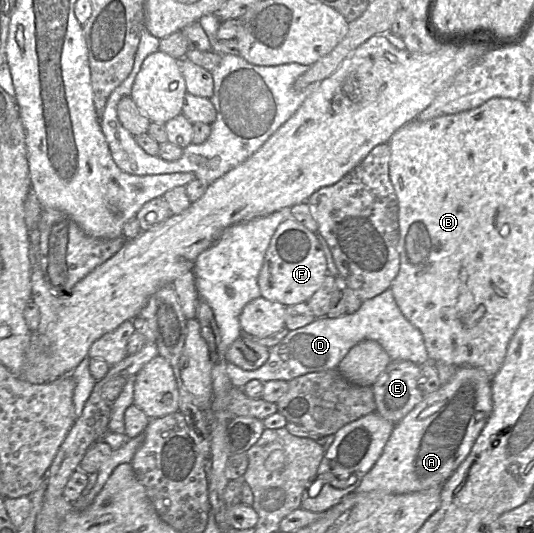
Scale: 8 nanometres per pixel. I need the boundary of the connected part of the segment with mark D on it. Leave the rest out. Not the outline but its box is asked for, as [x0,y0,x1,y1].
[226,288,429,389]

